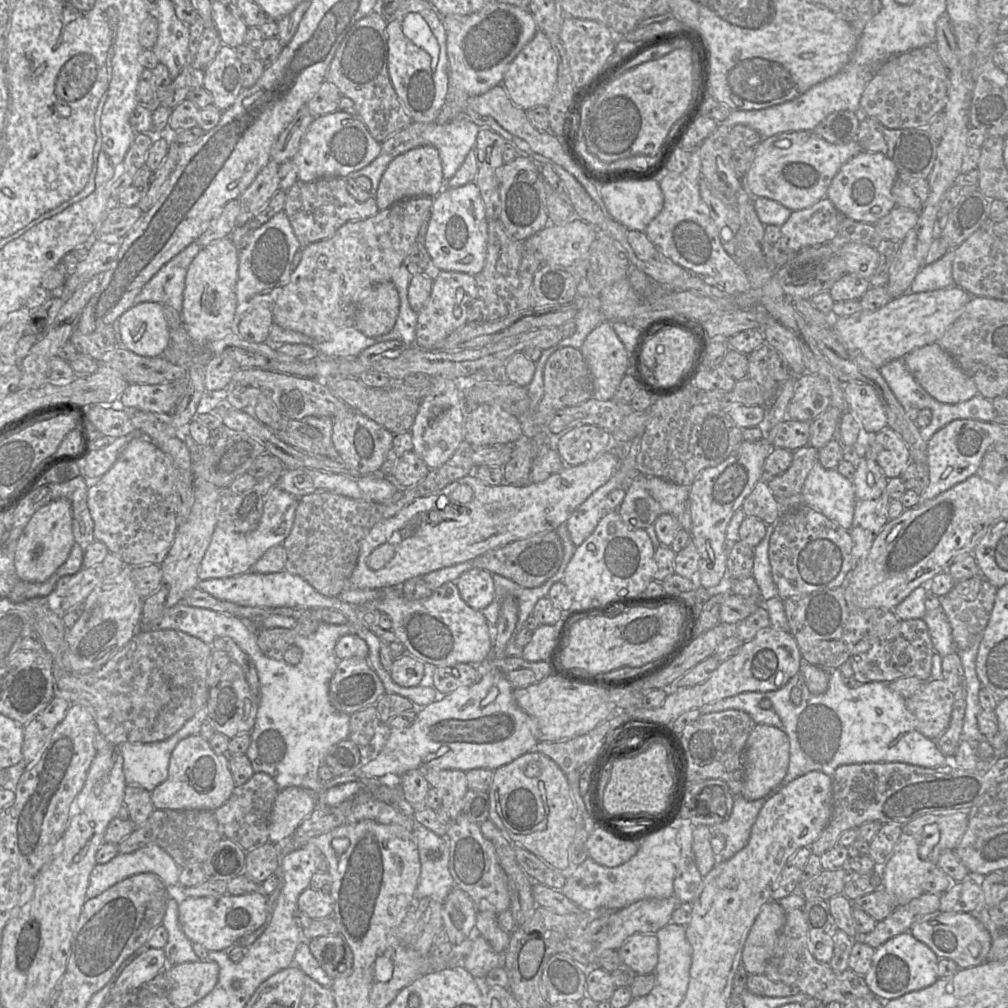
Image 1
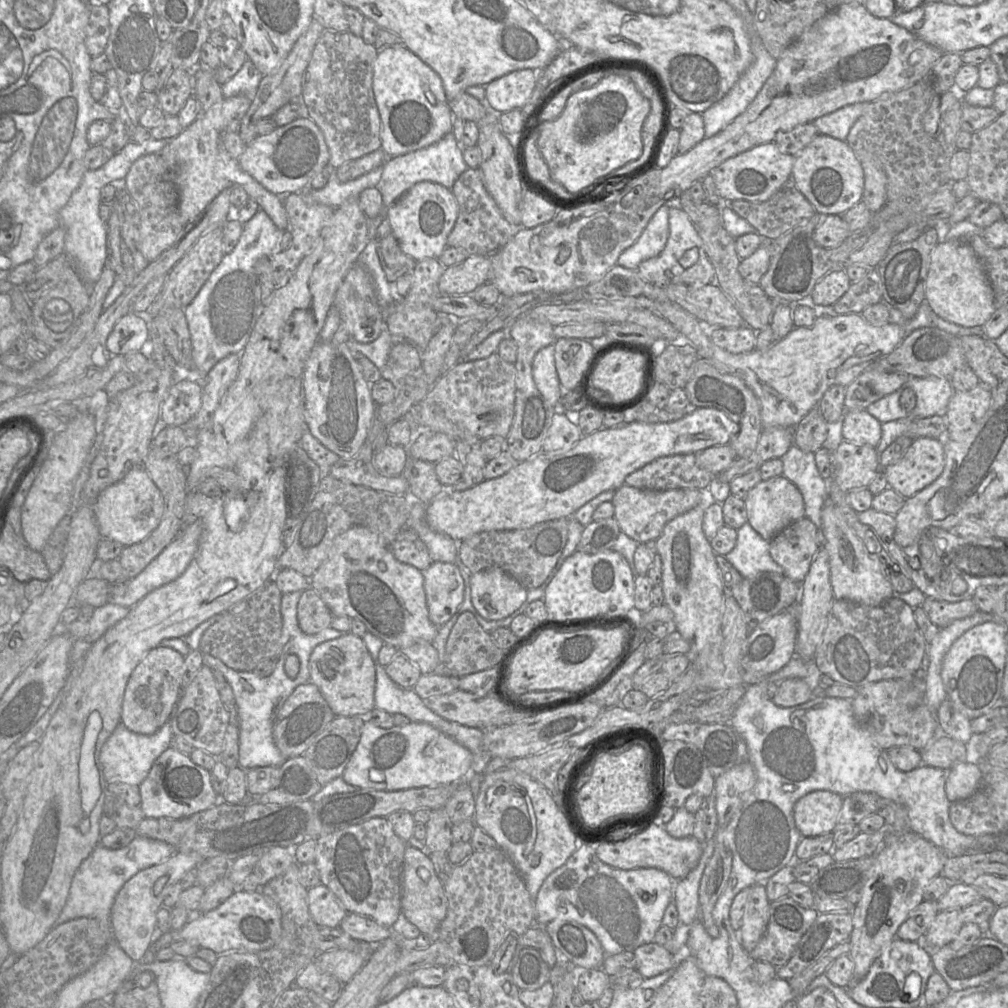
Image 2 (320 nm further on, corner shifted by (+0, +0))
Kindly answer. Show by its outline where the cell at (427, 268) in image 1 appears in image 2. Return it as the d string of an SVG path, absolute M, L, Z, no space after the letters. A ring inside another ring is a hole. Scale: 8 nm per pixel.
M384 218L377 228L375 242L380 265L388 282L395 282L404 274L413 272L417 261L401 250L388 219Z

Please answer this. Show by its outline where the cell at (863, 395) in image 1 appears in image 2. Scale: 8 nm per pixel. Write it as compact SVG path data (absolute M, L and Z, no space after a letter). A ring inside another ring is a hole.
M866 410L847 411L843 416L842 438L876 447L881 439L881 423Z

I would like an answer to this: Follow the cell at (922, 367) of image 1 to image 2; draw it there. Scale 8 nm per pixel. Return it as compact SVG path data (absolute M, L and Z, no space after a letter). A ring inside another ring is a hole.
M875 365L869 366L845 387L845 412L865 410L873 402L902 388L909 377L914 376L888 373Z

